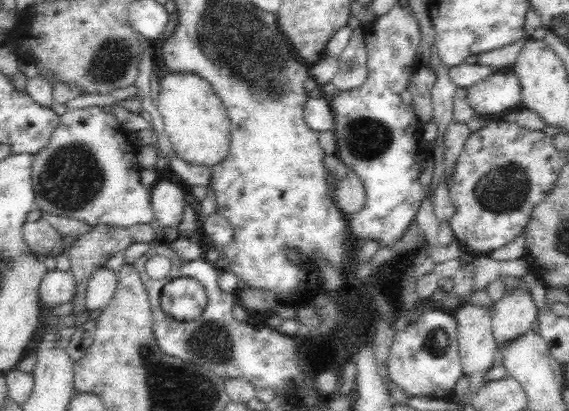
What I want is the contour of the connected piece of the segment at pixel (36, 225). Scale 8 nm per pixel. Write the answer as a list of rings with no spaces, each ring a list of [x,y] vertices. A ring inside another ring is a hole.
[[[39,218],[34,222],[25,222],[22,236],[32,253],[50,257],[51,263],[59,255],[61,234],[45,220]]]

